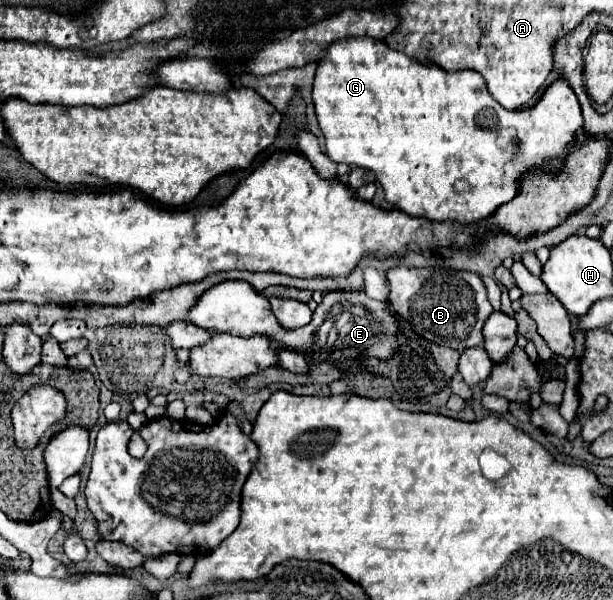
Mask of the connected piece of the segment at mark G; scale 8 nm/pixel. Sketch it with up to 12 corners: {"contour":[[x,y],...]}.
{"contour":[[345,37],[331,161],[407,215],[483,221],[583,127],[555,79],[507,111],[475,69]]}

